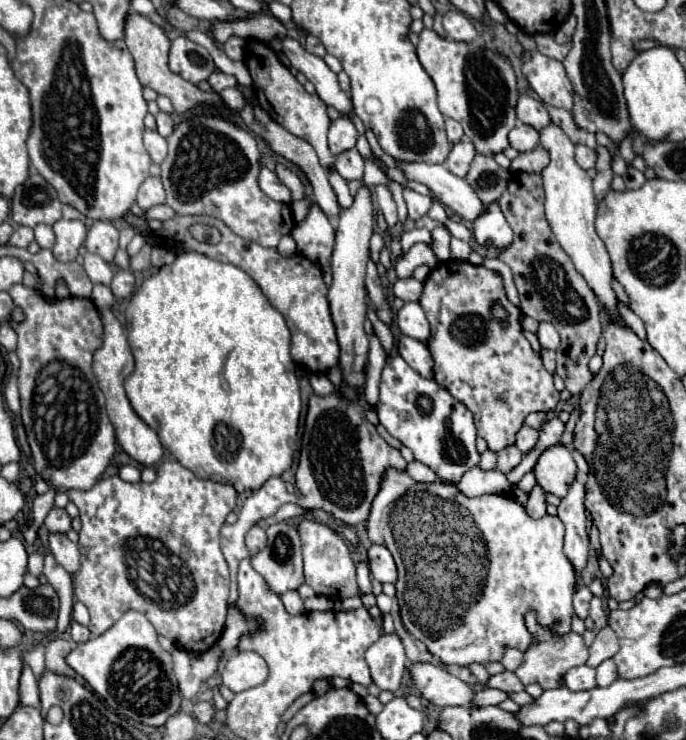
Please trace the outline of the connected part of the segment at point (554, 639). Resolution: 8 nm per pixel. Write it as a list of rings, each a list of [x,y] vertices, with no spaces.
[[[527,613],[527,627],[529,631],[535,635],[537,643],[533,647],[529,647],[525,651],[525,661],[523,665],[515,671],[515,675],[521,679],[521,683],[529,685],[529,683],[539,683],[543,689],[555,689],[559,685],[559,679],[567,673],[567,669],[571,667],[577,667],[577,665],[583,665],[589,657],[589,649],[585,647],[583,643],[583,637],[577,635],[577,633],[567,633],[563,637],[543,629],[537,625],[537,619],[535,619],[535,613]]]

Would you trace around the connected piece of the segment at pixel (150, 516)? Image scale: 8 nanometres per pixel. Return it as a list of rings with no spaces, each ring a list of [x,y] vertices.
[[[169,459],[163,461],[157,467],[157,479],[153,483],[127,483],[121,477],[107,477],[107,479],[99,479],[99,483],[95,483],[89,491],[67,491],[69,499],[79,507],[79,517],[83,523],[83,529],[79,531],[79,549],[81,549],[81,569],[79,573],[73,575],[73,583],[75,583],[75,599],[79,599],[91,615],[91,623],[89,623],[89,631],[91,637],[97,637],[101,633],[105,633],[127,609],[139,611],[143,613],[151,625],[155,627],[155,631],[159,635],[165,635],[167,639],[171,639],[175,643],[177,649],[183,651],[191,651],[191,653],[205,653],[207,649],[211,649],[215,645],[215,641],[219,639],[219,633],[223,631],[225,625],[225,617],[227,617],[227,607],[229,607],[229,567],[227,561],[221,553],[219,547],[219,529],[225,523],[225,517],[235,509],[237,505],[237,491],[233,485],[225,485],[225,483],[215,483],[215,481],[205,481],[205,479],[197,479],[189,469],[185,469],[183,465],[179,465],[179,461]]]

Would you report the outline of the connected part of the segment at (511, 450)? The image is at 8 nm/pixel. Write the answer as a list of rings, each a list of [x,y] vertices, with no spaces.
[[[511,445],[511,447],[505,447],[503,451],[499,451],[497,457],[499,457],[499,461],[497,461],[497,469],[499,469],[501,473],[507,475],[513,467],[517,467],[517,465],[521,463],[523,453],[519,453],[519,449],[515,449],[515,445]]]

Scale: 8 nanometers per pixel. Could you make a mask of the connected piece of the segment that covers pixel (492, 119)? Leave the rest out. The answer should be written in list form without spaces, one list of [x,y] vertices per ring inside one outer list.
[[[423,29],[419,35],[417,57],[435,83],[439,111],[459,121],[465,135],[475,143],[477,153],[495,155],[509,147],[507,133],[515,127],[517,85],[511,63],[501,55],[485,57],[487,51],[475,53],[467,43],[441,39],[435,31]]]

